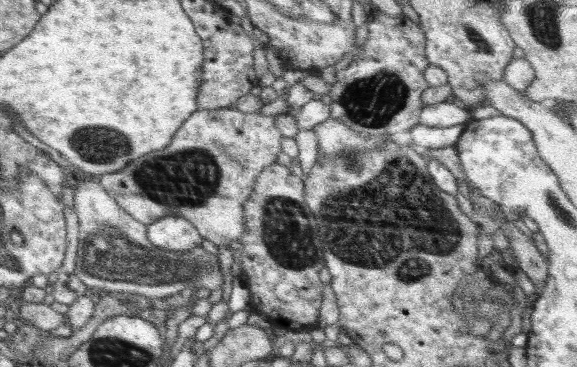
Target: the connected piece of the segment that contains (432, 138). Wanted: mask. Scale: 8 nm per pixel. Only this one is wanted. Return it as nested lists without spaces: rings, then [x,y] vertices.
[[[464,123],[445,128],[431,128],[422,124],[415,125],[409,132],[413,147],[438,149],[444,146],[454,146],[464,131]]]

